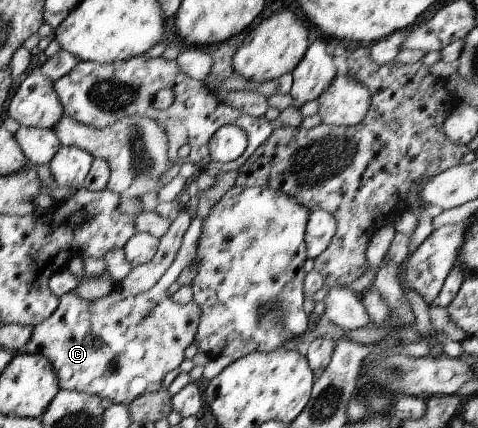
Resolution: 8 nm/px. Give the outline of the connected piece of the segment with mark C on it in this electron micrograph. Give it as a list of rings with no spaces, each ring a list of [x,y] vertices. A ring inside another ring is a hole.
[[[197,217],[191,218],[174,261],[158,282],[145,292],[121,298],[121,294],[115,290],[103,298],[92,301],[80,298],[73,291],[62,294],[57,299],[56,308],[50,316],[33,327],[34,330],[24,346],[24,351],[41,354],[50,362],[60,389],[84,392],[98,396],[100,399],[108,398],[112,403],[126,406],[142,394],[158,391],[163,376],[176,369],[183,361],[184,349],[194,341],[199,324],[197,304],[193,302],[184,305],[176,304],[168,296],[167,288],[172,283],[176,283],[178,275],[185,266],[193,263],[200,230],[201,220]]]

